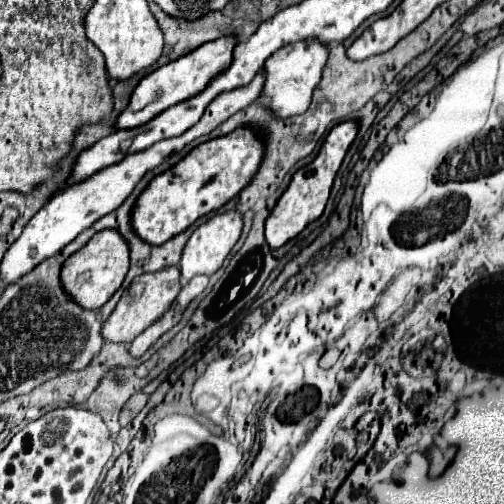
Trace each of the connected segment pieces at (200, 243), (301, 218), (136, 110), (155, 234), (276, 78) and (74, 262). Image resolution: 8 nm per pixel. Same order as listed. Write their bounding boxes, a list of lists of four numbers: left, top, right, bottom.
[[180,211,242,281],[264,121,358,249],[116,37,236,131],[132,129,264,245],[260,41,328,119],[60,231,130,309]]

